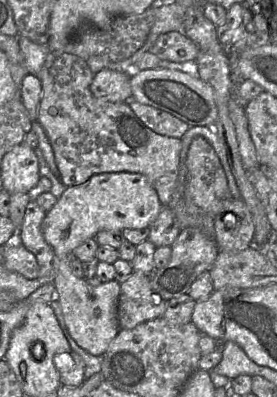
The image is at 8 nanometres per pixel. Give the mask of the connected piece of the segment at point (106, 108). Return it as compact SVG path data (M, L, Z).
M69 53L55 55L56 59L50 68L42 69L38 75L42 83L42 94L37 122L45 130L52 146L60 181L66 187L71 187L82 185L90 177L101 173L140 173L148 178L157 191L161 205L168 207L178 178L181 139L163 136L149 129L126 102L111 103L97 99L90 90L94 74L87 61Z

